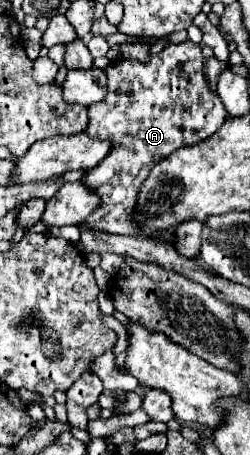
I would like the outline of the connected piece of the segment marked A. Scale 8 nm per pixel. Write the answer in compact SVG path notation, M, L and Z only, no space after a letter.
M191 41L167 45L147 61L115 61L105 69L105 75L109 79L107 95L103 101L89 105L89 125L85 131L91 137L107 137L111 153L95 169L83 173L81 183L99 197L99 205L77 227L135 237L137 229L131 211L139 185L151 167L175 149L211 137L227 119L227 109L223 109L223 101L219 101L219 95L203 75L201 47Z

